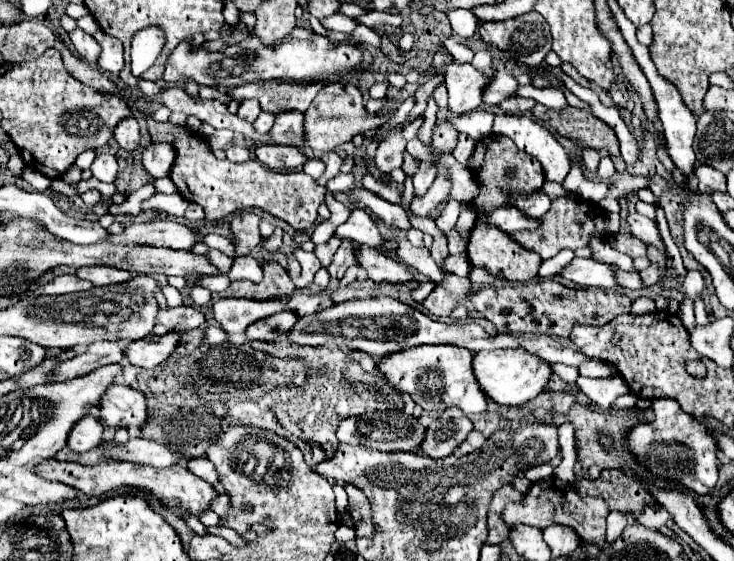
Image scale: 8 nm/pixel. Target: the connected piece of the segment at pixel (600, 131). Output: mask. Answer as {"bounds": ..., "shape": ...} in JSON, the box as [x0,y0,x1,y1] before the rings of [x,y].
{"bounds":[532,105,620,157],"shape":[[[536,105],[532,111],[538,119],[546,121],[556,133],[576,141],[580,147],[596,149],[602,155],[610,155],[610,157],[620,155],[618,139],[616,139],[614,131],[604,121],[594,117],[592,113],[580,111],[576,107],[566,107],[562,111],[554,111],[544,105]]]}

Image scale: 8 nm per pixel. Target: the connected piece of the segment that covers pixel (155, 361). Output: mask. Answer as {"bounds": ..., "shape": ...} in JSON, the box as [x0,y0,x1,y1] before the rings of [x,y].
{"bounds":[126,333,180,369],"shape":[[[168,333],[164,337],[158,335],[146,335],[144,339],[132,341],[126,347],[126,359],[144,369],[154,369],[160,363],[164,363],[178,347],[180,335],[178,333]]]}

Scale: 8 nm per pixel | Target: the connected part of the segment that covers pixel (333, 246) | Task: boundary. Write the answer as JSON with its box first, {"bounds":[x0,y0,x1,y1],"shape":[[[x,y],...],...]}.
{"bounds":[314,237,340,267],"shape":[[[332,237],[326,245],[316,245],[316,249],[314,249],[314,253],[316,253],[316,257],[320,259],[320,263],[322,263],[322,267],[328,267],[330,263],[332,263],[332,257],[334,257],[334,253],[338,251],[338,247],[340,247],[340,239],[338,237]]]}

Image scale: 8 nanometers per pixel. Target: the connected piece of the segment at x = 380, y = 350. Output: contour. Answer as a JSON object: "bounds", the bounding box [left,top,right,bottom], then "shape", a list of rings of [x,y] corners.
{"bounds":[286,295,588,367],"shape":[[[382,295],[382,297],[370,297],[370,299],[352,299],[344,303],[334,303],[328,309],[322,309],[312,315],[298,317],[296,325],[286,333],[286,339],[298,345],[328,345],[334,343],[340,349],[352,349],[368,353],[374,361],[380,361],[382,357],[388,357],[390,353],[406,351],[416,345],[438,345],[438,343],[450,343],[458,347],[472,349],[474,353],[482,349],[504,349],[504,347],[524,347],[532,353],[538,353],[542,359],[550,363],[564,363],[580,367],[588,357],[580,353],[578,349],[572,349],[564,345],[562,341],[554,341],[552,337],[528,337],[528,335],[490,335],[486,333],[478,323],[462,323],[462,325],[448,325],[440,321],[432,321],[428,315],[418,311],[416,307],[410,307],[394,297]]]}

